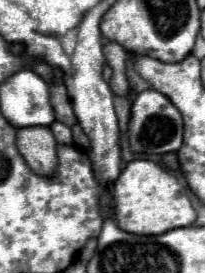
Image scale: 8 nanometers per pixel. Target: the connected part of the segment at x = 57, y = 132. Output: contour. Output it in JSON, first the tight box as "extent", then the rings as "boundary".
{"extent":[51,122,71,144],"boundary":[[[53,122],[51,126],[51,132],[53,132],[53,136],[57,138],[57,142],[67,142],[67,144],[71,144],[71,128],[69,126],[65,126],[63,122]]]}

